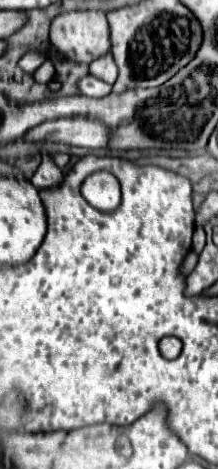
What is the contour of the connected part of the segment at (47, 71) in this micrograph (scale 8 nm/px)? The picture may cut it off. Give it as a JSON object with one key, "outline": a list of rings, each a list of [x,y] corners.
{"outline":[[[46,59],[34,73],[34,79],[38,83],[50,83],[54,79],[54,63],[50,59]]]}

